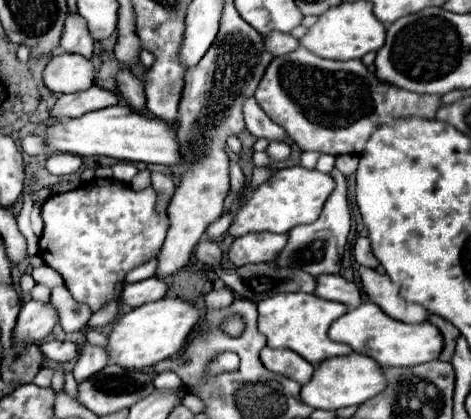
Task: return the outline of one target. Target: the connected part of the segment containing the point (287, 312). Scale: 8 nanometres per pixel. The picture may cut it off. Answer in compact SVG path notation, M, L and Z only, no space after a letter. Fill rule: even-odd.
M294 292L294 294L280 294L270 296L268 300L262 300L258 304L258 330L266 336L270 348L290 348L304 356L310 364L318 364L320 360L332 358L332 356L346 356L352 352L348 344L332 342L328 338L330 324L340 318L348 310L346 304L320 300L318 296L306 294L306 292Z

